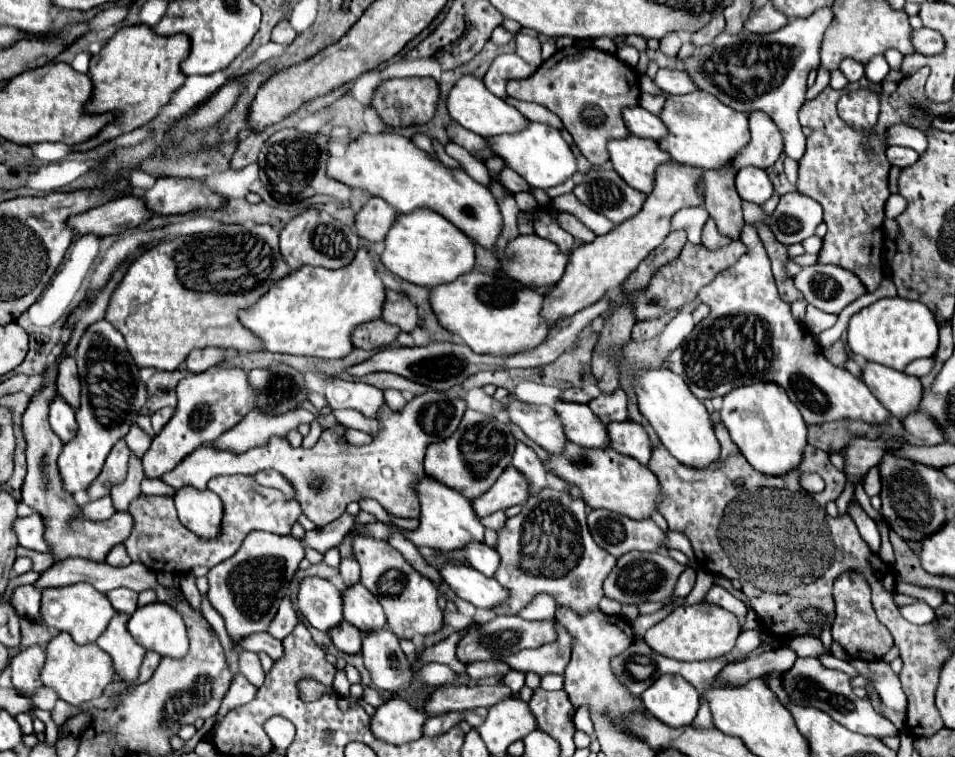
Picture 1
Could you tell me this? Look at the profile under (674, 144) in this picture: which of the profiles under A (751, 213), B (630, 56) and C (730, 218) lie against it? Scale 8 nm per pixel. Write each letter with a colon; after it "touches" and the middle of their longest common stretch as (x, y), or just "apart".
A: apart
B: apart
C: touches (717, 168)

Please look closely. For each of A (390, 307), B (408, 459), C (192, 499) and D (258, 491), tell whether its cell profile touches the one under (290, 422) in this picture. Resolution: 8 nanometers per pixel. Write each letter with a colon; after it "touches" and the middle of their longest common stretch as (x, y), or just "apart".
A: apart
B: touches (247, 449)
C: apart
D: apart

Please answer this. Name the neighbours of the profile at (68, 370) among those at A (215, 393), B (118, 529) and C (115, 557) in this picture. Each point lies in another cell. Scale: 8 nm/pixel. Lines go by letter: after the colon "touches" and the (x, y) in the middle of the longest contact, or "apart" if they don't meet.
A: apart
B: touches (57, 375)
C: apart

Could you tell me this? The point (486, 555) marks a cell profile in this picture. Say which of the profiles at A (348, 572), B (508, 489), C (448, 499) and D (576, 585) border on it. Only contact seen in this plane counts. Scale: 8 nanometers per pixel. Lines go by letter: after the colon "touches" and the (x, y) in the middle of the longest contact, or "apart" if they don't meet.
A: apart
B: apart
C: touches (474, 541)
D: touches (499, 561)

